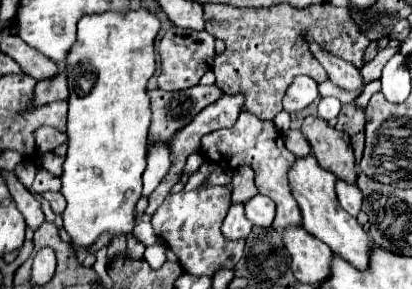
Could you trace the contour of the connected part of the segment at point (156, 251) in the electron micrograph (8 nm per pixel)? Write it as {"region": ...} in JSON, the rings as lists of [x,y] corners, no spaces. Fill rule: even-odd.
{"region":[[[152,245],[146,249],[144,259],[150,263],[152,269],[160,269],[166,261],[166,253],[164,253],[164,245]]]}

